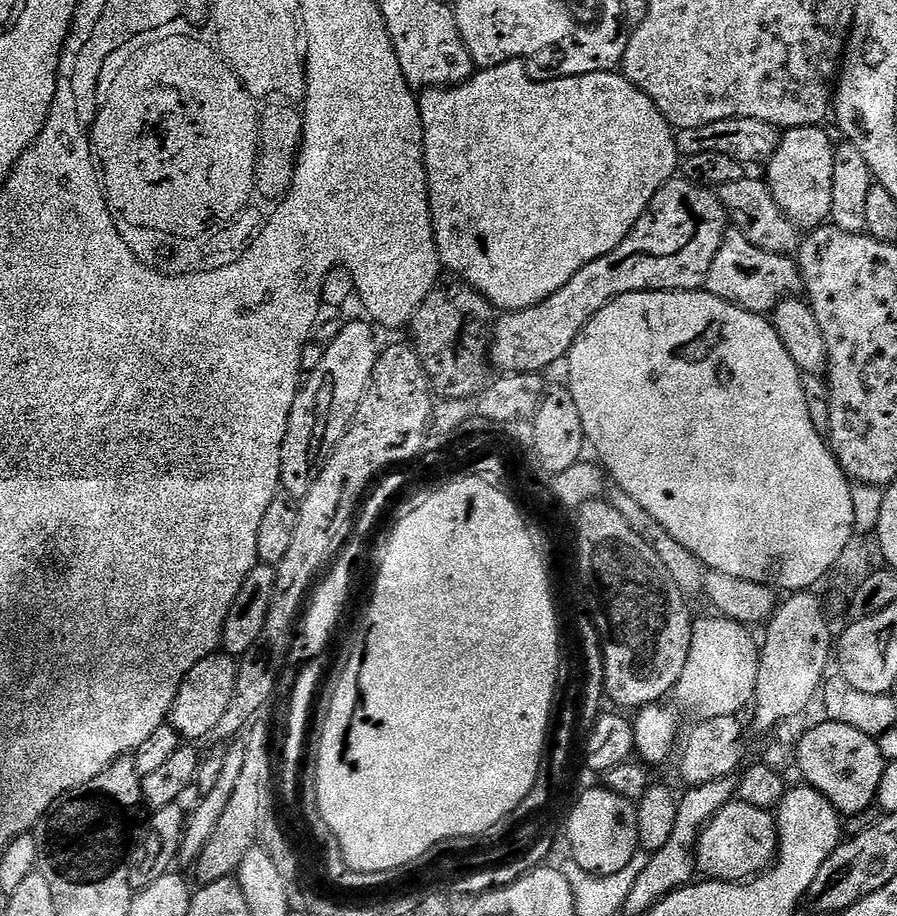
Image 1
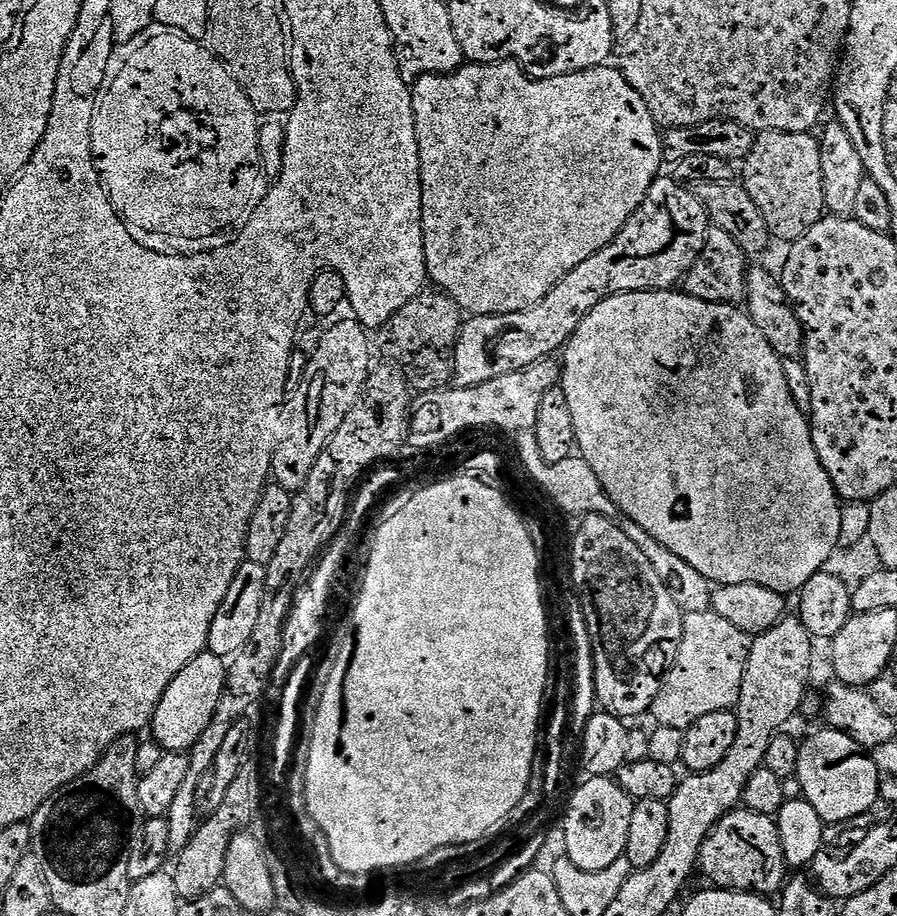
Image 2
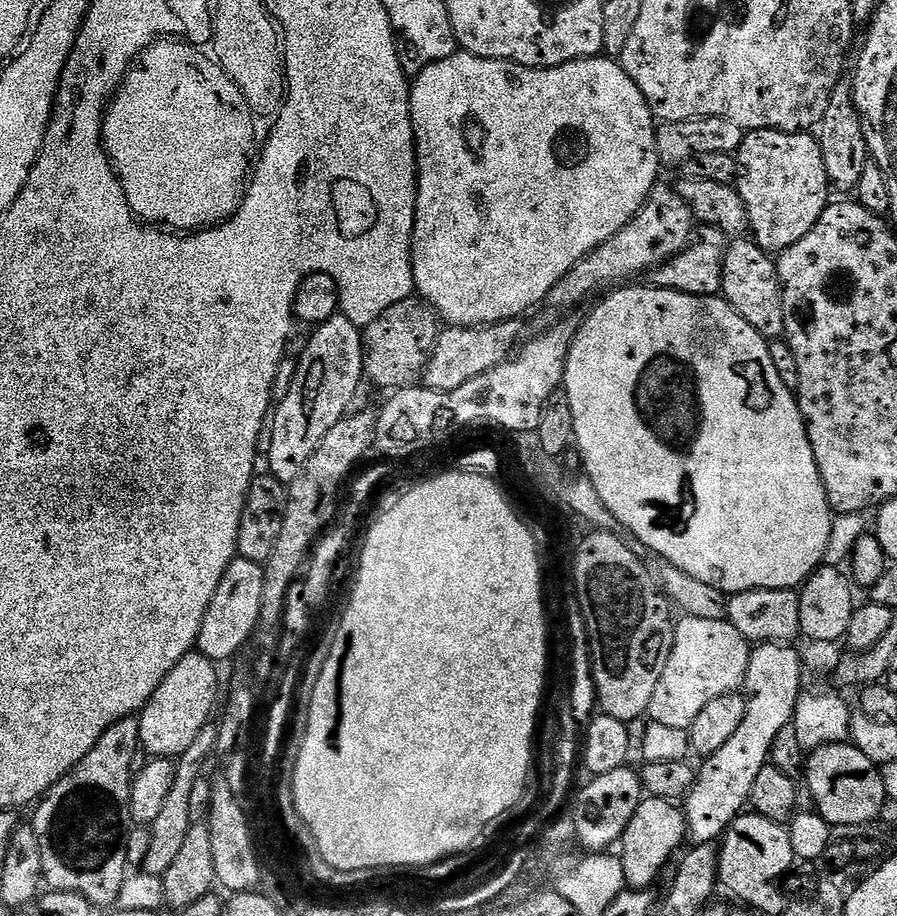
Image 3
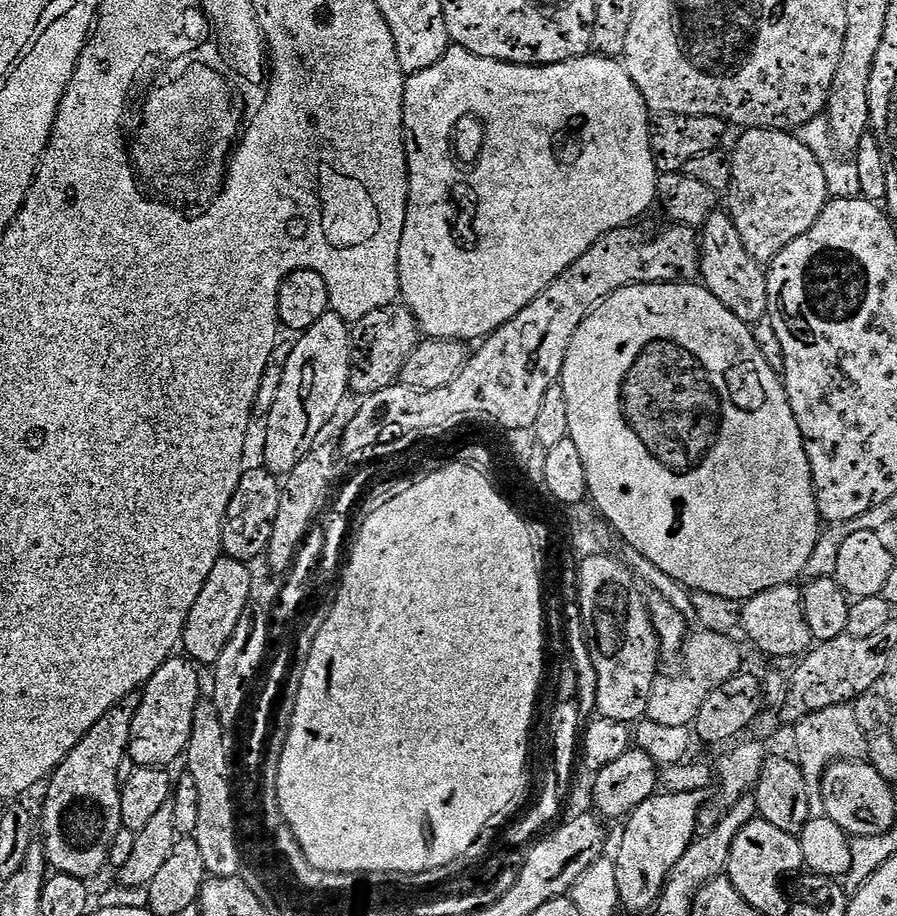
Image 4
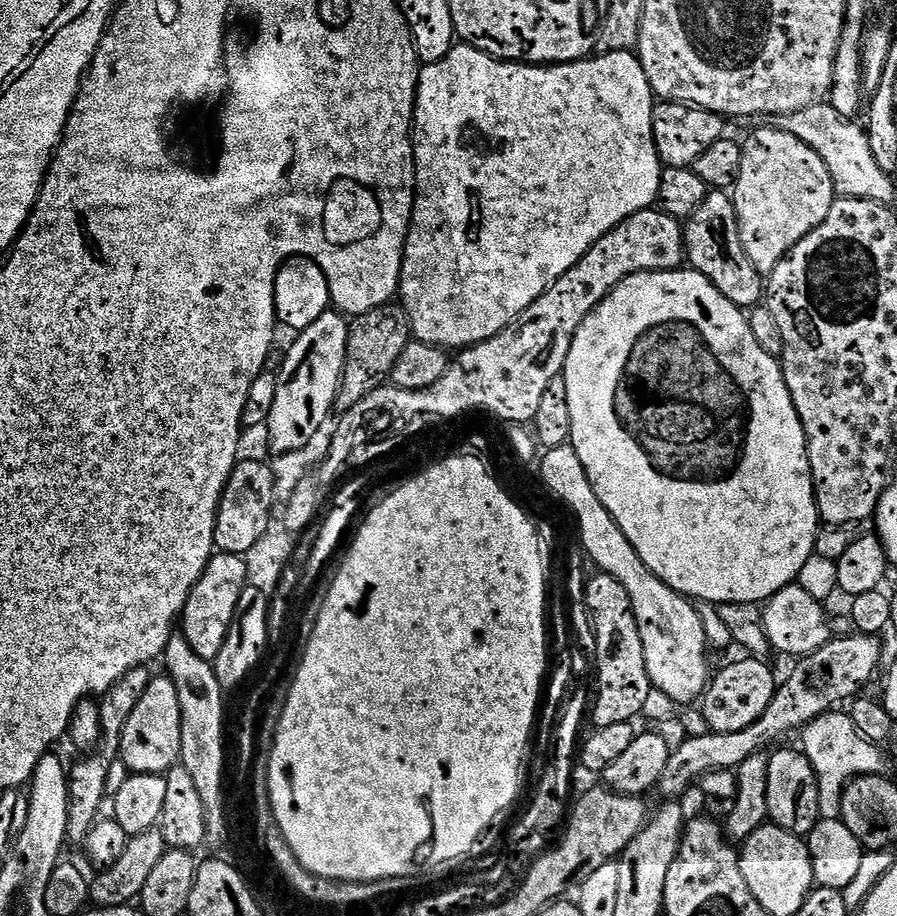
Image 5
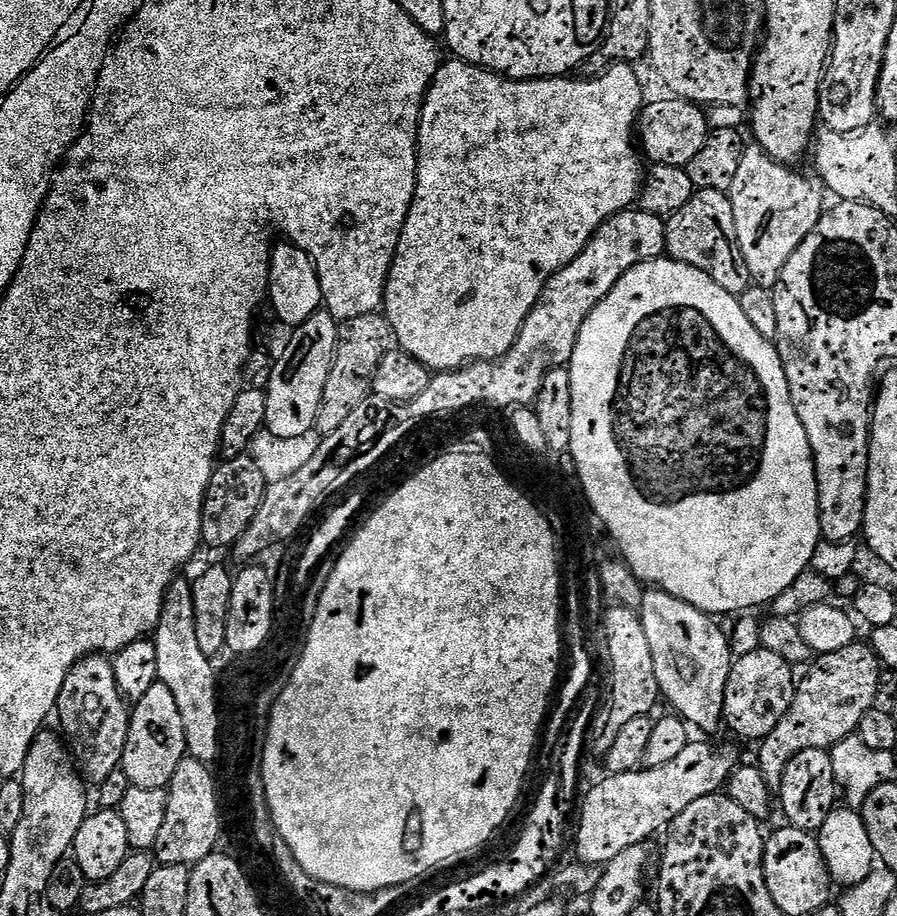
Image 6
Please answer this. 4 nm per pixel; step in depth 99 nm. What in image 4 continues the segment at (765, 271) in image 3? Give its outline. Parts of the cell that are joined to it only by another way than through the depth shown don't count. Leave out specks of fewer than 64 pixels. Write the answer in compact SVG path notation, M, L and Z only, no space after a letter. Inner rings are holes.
M717 210L710 214L710 218L702 226L700 238L700 273L703 287L727 306L738 319L749 326L756 326L760 319L768 316L768 278L761 261L753 258L748 253L742 238L738 234L738 226L732 221L727 211Z

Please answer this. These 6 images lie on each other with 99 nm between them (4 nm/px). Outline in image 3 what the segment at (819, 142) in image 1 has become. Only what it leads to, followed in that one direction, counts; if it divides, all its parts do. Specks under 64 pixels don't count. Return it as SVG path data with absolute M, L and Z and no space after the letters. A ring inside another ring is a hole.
M763 128L748 132L734 155L734 187L746 206L750 236L756 245L763 252L779 254L806 238L830 203L830 183L817 137Z

